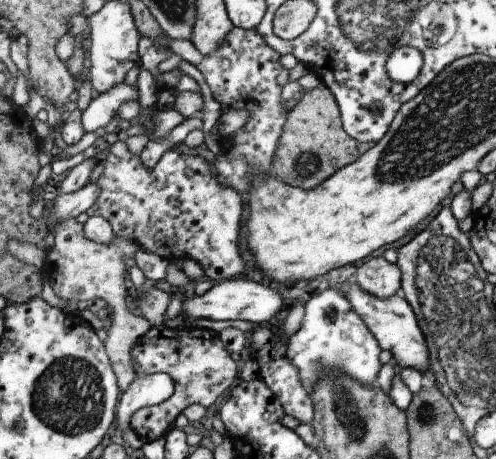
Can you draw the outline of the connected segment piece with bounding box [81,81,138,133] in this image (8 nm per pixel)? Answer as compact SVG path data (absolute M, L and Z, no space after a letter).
M126 81L105 93L95 93L92 102L81 112L84 132L94 132L97 128L110 124L118 117L120 107L130 101L138 102L138 88Z

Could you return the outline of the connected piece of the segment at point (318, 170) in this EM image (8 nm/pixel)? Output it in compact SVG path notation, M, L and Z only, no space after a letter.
M321 82L317 88L306 92L294 108L287 112L287 119L273 156L273 174L293 187L302 190L315 189L335 172L358 160L359 156L358 142L344 130L339 106L332 91Z

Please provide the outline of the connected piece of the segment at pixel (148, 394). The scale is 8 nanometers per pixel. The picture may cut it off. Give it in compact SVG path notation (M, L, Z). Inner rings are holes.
M152 373L143 377L135 376L128 390L119 396L116 418L118 428L122 431L130 429L131 416L138 409L168 400L175 389L175 382L164 380L160 373Z

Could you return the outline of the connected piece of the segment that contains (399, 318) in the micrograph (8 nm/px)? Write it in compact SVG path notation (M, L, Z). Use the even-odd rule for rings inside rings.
M353 279L344 282L340 288L350 301L351 307L369 326L370 332L376 337L381 350L391 352L400 368L416 369L422 374L430 370L429 348L424 333L418 324L413 308L401 293L386 300L379 299L364 292Z

